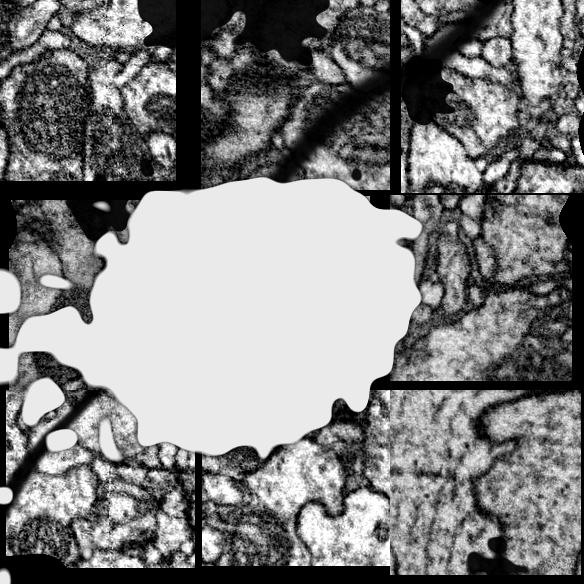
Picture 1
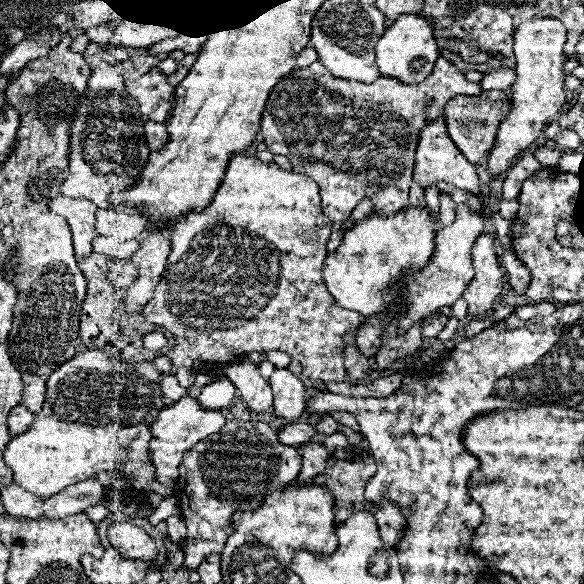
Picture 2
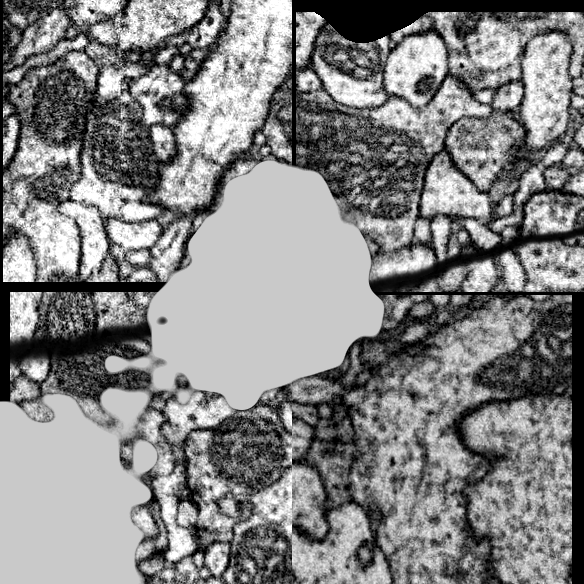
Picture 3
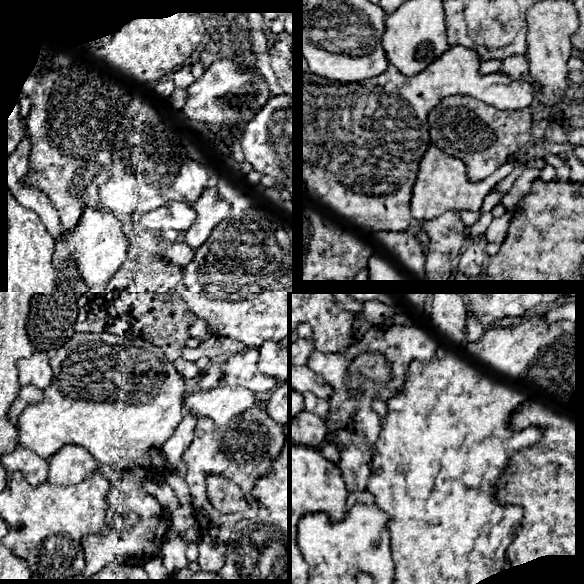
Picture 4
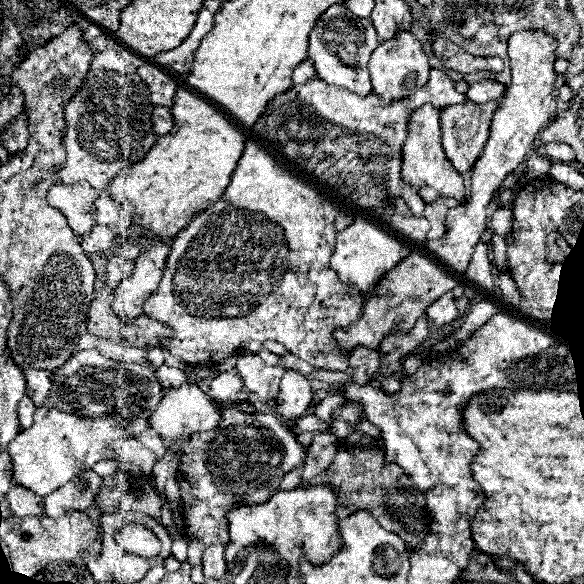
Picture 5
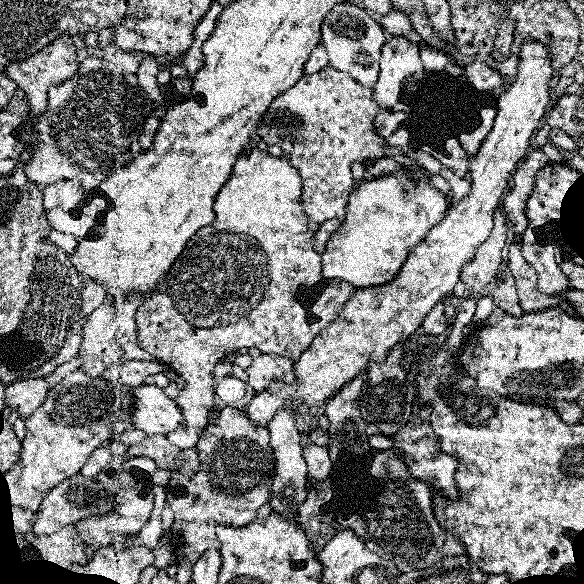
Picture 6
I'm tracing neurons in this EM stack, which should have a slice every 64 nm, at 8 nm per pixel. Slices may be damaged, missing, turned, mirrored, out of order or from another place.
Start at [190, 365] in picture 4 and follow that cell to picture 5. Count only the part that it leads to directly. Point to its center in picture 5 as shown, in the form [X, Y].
[170, 378]

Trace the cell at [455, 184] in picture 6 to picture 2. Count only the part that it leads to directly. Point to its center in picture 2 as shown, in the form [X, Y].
[448, 207]

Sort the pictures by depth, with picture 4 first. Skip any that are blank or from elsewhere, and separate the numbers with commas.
4, 1, 3, 2, 5, 6

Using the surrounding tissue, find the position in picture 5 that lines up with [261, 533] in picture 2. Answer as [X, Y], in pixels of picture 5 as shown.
[267, 524]

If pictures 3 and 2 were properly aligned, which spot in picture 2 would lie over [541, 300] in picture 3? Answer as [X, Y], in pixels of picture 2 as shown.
[556, 312]

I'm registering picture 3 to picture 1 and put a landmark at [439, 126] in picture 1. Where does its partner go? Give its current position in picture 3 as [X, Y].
[452, 170]

